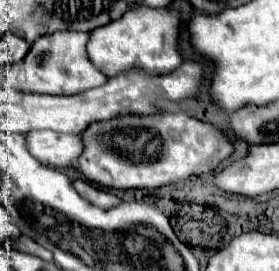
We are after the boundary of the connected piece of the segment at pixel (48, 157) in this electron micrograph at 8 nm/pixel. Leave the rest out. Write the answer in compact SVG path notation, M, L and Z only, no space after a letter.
M30 131L26 133L28 151L44 165L62 169L76 165L82 143L76 135L58 135L56 131Z

